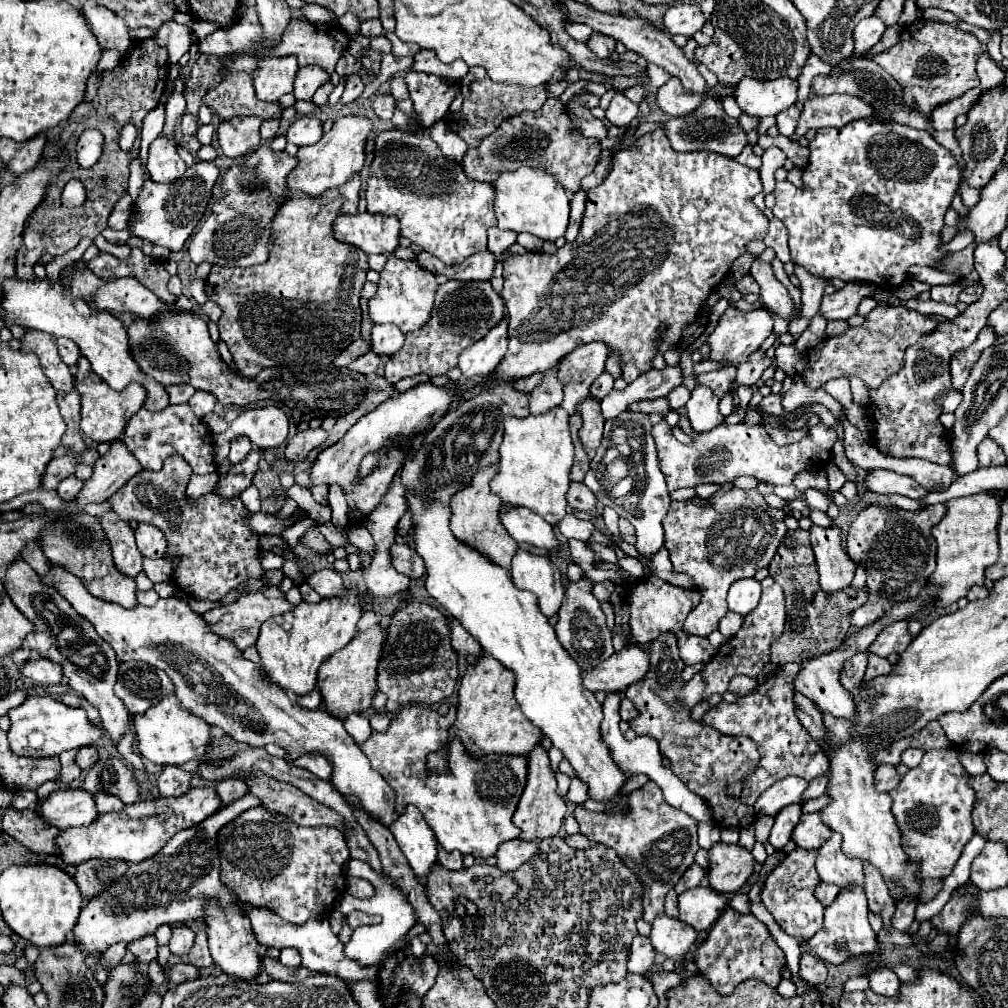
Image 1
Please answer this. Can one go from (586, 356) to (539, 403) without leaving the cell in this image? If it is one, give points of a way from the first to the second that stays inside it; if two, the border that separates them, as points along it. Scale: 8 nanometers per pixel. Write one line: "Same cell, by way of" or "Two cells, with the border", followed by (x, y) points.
Two cells, with the border (559, 363), (558, 380), (561, 380), (561, 383), (563, 384), (563, 402), (561, 403), (561, 405)

